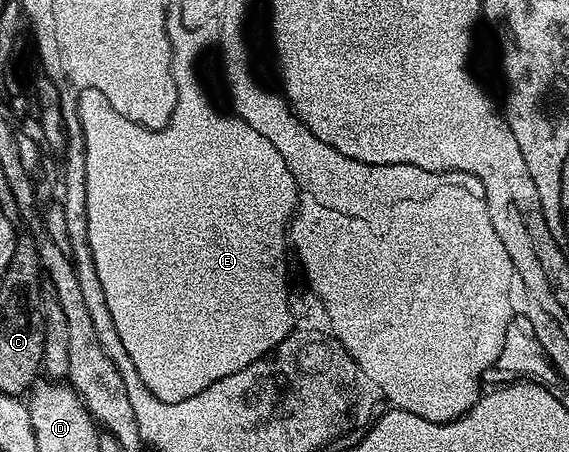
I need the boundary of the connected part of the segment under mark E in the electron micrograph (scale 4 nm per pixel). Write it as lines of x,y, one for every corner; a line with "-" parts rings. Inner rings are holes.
174,43
174,69
178,69
178,93
177,95
186,95
186,99
190,97
190,93
182,91
182,89
190,89
194,91
194,99
198,99
198,125
192,125
192,121
182,121
182,113
186,107
186,99
180,100
182,105
178,105
178,110
173,115
173,124
169,124
169,128
165,132
143,132
142,129
135,128
134,125
127,124
122,121
122,117
118,117
116,107
112,107
108,103
107,97
102,97
102,93
85,93
82,97
82,121
86,126
86,137
89,137
90,149
90,189
87,195
87,243
91,248
91,257
95,263
96,275
99,276
100,287
103,288
104,299
106,300
106,309
112,315
112,323
116,323
116,331
120,335
120,341
126,341
126,349
130,349
130,354
134,356
134,361
138,361
138,369
142,369
142,377
146,377
146,385
150,385
150,389
154,389
154,397
163,402
173,402
178,397
184,399
192,398
192,395
200,395
200,391
204,391
208,387
212,387
212,383
217,380
225,379
228,375
236,375
236,371
244,371
244,367
248,367
252,363
258,361
258,353
271,354
274,352
274,341
278,341
278,337
282,337
282,333
286,333
286,325
290,324
290,317
286,317
286,284
282,278
282,228
286,225
286,217
290,217
290,205
294,205
294,183
296,179
292,175
292,171
288,171
288,163
284,163
284,155
280,155
280,151
276,151
276,147
272,147
272,143
268,143
268,139
264,139
264,135
260,135
260,131
256,131
247,125
245,121
234,119
225,112
221,113
211,104
211,98
205,91
200,78
198,78
198,70
200,70
200,53
204,47
202,43

